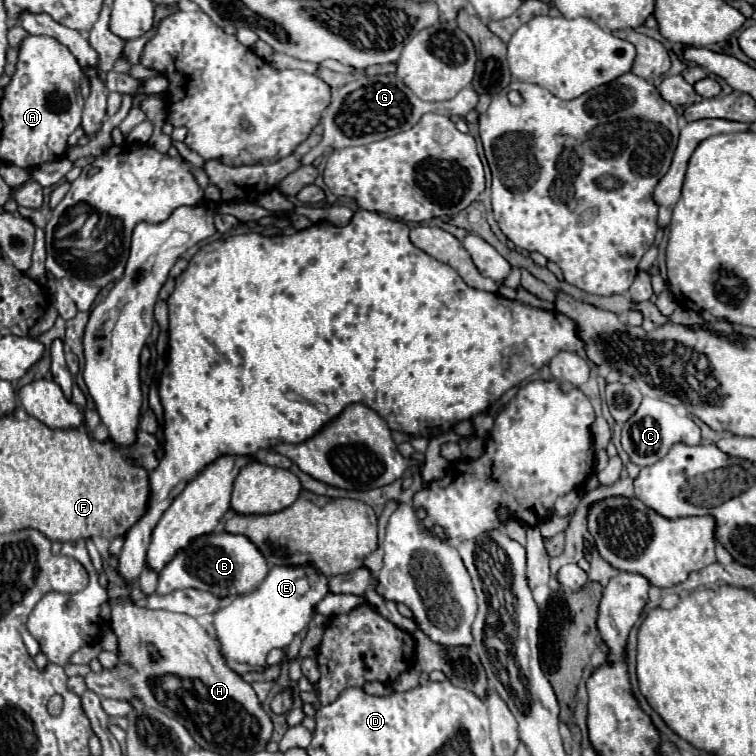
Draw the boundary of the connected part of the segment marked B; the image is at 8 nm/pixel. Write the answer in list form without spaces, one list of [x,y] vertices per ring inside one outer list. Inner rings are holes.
[[[211,533],[201,539],[195,539],[189,547],[181,549],[159,573],[159,585],[157,585],[157,595],[165,595],[177,589],[199,589],[199,591],[209,591],[217,597],[229,597],[235,593],[249,593],[267,577],[267,567],[265,557],[261,551],[243,535],[235,533]]]

